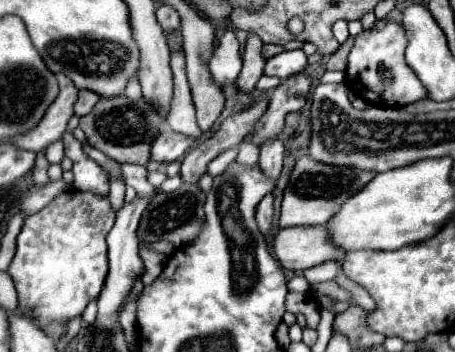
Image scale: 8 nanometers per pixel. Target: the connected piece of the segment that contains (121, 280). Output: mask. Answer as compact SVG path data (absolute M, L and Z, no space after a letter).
M136 196L132 202L126 202L118 214L116 214L116 222L112 226L112 230L108 232L108 262L110 262L110 268L108 268L108 276L106 276L106 282L104 282L104 288L98 296L98 320L96 320L96 326L98 328L114 328L116 324L116 314L118 314L118 308L120 304L124 302L124 298L128 296L136 276L144 270L144 264L142 264L142 258L138 256L138 236L136 236L136 228L138 228L138 222L140 222L140 216L144 212L144 208L148 206L149 199Z

